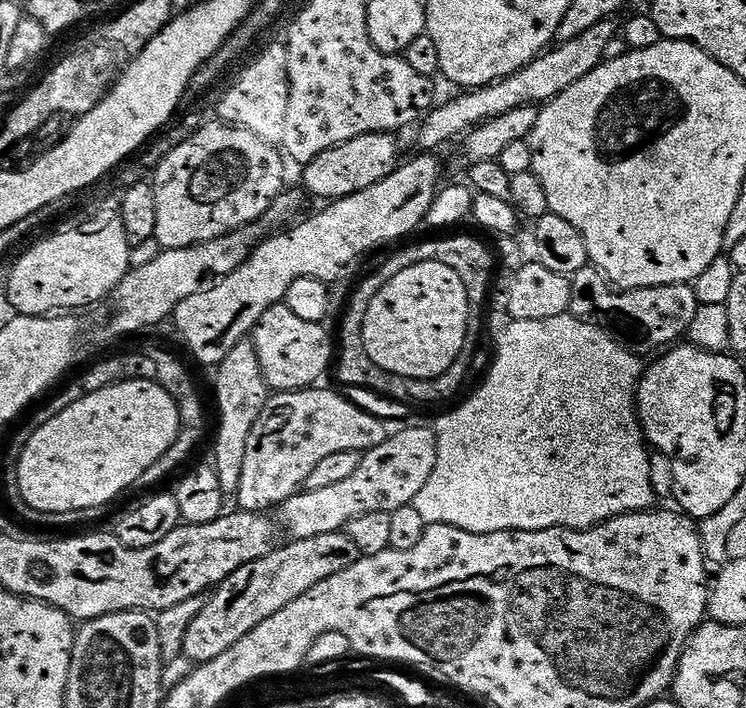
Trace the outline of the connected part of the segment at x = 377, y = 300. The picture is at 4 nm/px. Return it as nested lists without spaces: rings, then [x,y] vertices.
[[[427,260],[418,262],[402,274],[394,274],[382,290],[370,302],[370,310],[366,310],[366,322],[364,323],[364,345],[366,354],[382,370],[388,372],[389,377],[401,380],[437,380],[458,358],[462,346],[466,342],[468,333],[468,295],[462,278],[450,266],[442,262]]]

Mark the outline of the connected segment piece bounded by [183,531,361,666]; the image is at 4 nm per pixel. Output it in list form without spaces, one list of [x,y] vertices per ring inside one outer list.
[[[335,532],[334,534],[318,534],[314,538],[294,540],[285,543],[266,558],[258,558],[258,562],[250,562],[230,578],[226,578],[207,597],[202,614],[190,622],[184,639],[183,655],[192,660],[193,665],[199,666],[218,658],[218,654],[226,654],[234,642],[242,642],[254,626],[262,626],[266,618],[278,614],[294,598],[302,598],[318,582],[326,582],[326,578],[334,578],[334,574],[342,574],[342,570],[350,570],[354,562],[361,558],[358,546],[350,542],[346,533]]]

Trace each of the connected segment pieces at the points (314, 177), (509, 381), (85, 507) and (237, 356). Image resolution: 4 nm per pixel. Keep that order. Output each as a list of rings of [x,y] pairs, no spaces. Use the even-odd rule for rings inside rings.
[[[371,132],[358,138],[350,138],[350,142],[342,142],[318,154],[318,158],[303,165],[303,191],[309,197],[317,196],[320,202],[331,202],[346,198],[350,194],[358,194],[382,182],[382,178],[386,178],[398,167],[398,161],[401,159],[396,139],[397,137],[390,132]]]
[[[571,314],[559,316],[558,318],[546,318],[542,322],[512,320],[509,325],[509,328],[500,336],[500,345],[496,348],[496,361],[493,362],[492,369],[489,370],[488,377],[484,380],[484,385],[465,404],[458,405],[453,412],[446,413],[437,424],[434,424],[436,445],[438,446],[438,462],[434,462],[434,474],[430,474],[426,486],[422,486],[422,491],[416,499],[414,506],[418,510],[418,514],[422,514],[422,518],[428,525],[445,524],[446,526],[454,526],[458,530],[466,530],[474,534],[494,534],[495,532],[537,532],[538,530],[550,530],[551,528],[573,528],[574,530],[583,532],[585,528],[596,528],[599,524],[604,523],[606,520],[613,520],[616,516],[625,516],[631,512],[649,511],[655,505],[652,503],[656,500],[656,488],[652,485],[652,460],[648,457],[650,448],[644,439],[644,429],[640,426],[640,418],[636,414],[636,389],[640,387],[640,378],[642,375],[641,357],[635,356],[633,352],[625,350],[613,336],[608,335],[597,324],[590,324],[587,320],[579,320],[577,316]]]
[[[127,380],[98,390],[74,406],[66,406],[58,418],[50,418],[26,442],[18,466],[18,486],[24,503],[42,514],[64,516],[67,512],[88,512],[116,500],[127,488],[132,488],[144,475],[155,469],[156,463],[174,446],[180,433],[180,411],[162,385],[154,380]]]
[[[251,339],[238,342],[230,354],[215,369],[216,372],[216,408],[220,411],[220,429],[216,432],[216,445],[212,448],[214,467],[218,474],[218,482],[222,482],[222,490],[225,494],[234,494],[238,490],[238,482],[242,478],[242,461],[246,459],[246,442],[250,442],[250,430],[258,422],[264,407],[268,405],[270,399],[270,389],[264,375],[262,366],[258,362],[258,350],[252,344]]]

